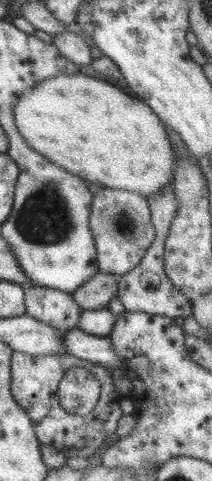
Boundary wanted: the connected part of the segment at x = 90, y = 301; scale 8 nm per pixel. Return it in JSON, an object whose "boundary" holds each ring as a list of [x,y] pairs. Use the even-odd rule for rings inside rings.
{"boundary":[[[101,272],[88,277],[74,292],[71,297],[82,310],[105,308],[109,299],[116,293],[118,276]]]}

